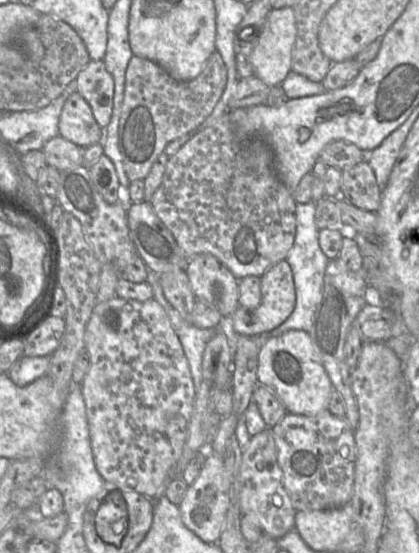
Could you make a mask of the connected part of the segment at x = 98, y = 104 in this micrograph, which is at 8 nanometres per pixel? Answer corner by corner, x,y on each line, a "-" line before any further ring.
91,60
78,74
77,91
89,104
98,125
105,129
112,117
114,81
103,60

